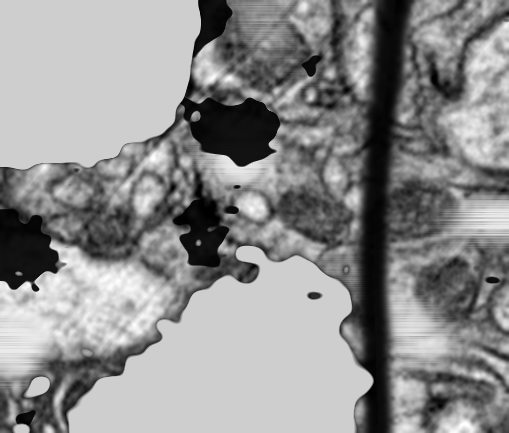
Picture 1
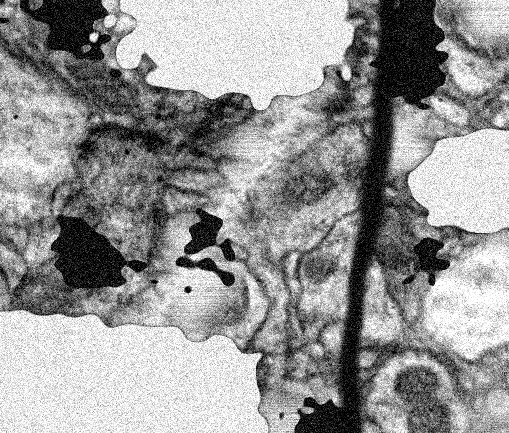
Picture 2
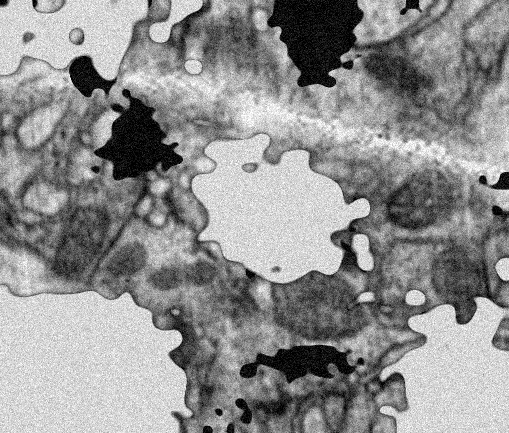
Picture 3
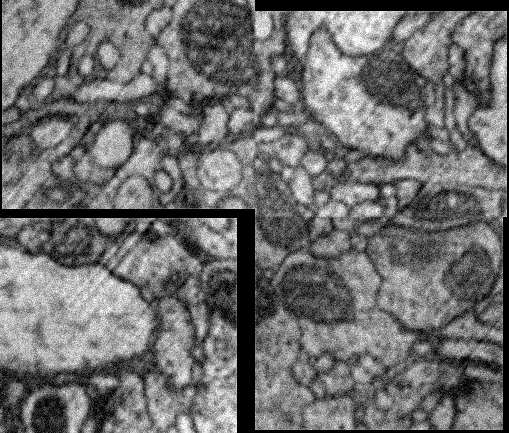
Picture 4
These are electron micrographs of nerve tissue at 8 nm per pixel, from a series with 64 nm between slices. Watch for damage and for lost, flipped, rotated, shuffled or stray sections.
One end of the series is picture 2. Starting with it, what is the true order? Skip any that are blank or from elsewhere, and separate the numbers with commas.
2, 3, 1, 4

